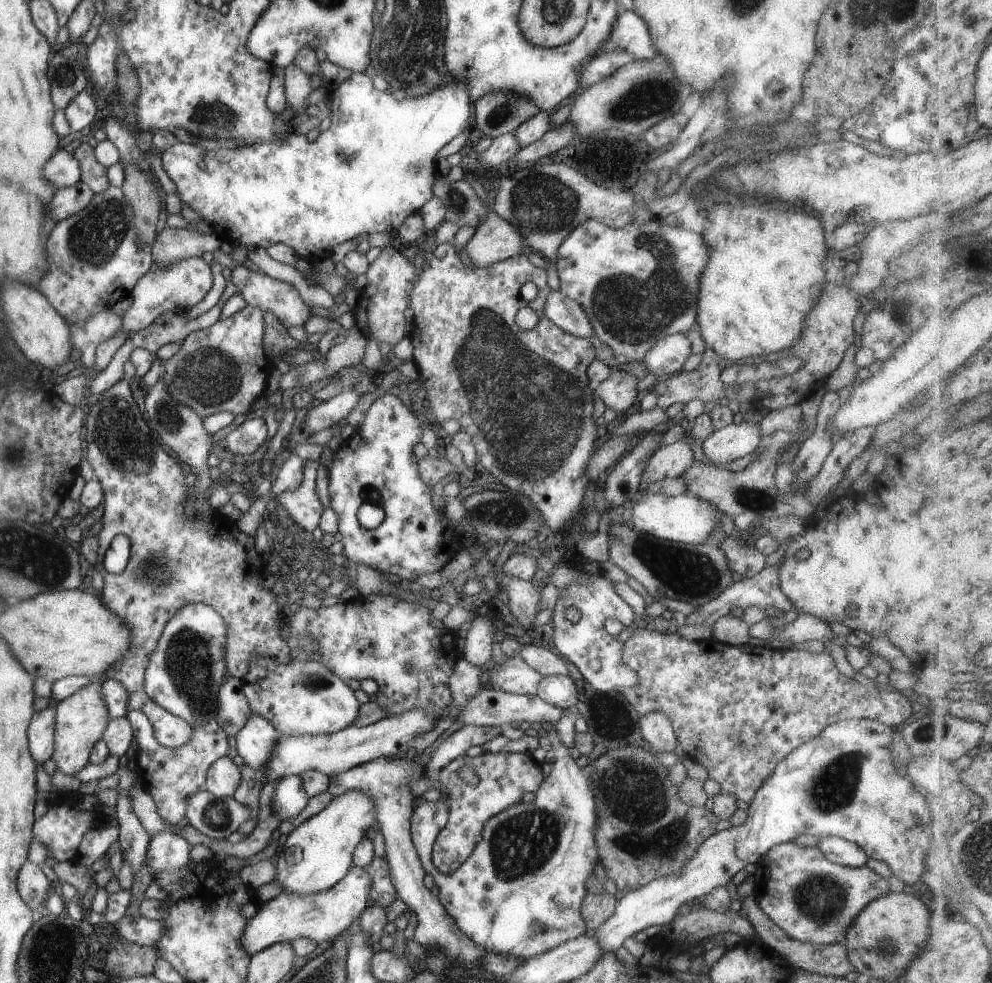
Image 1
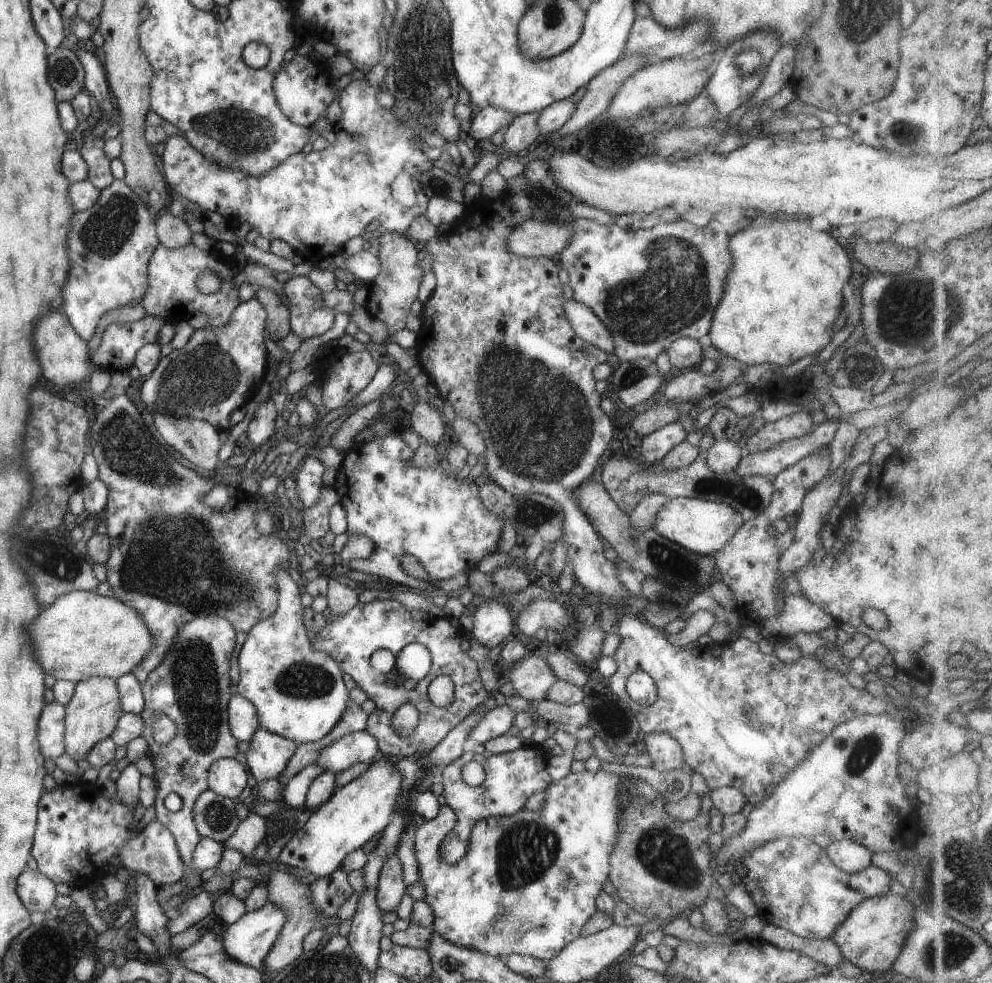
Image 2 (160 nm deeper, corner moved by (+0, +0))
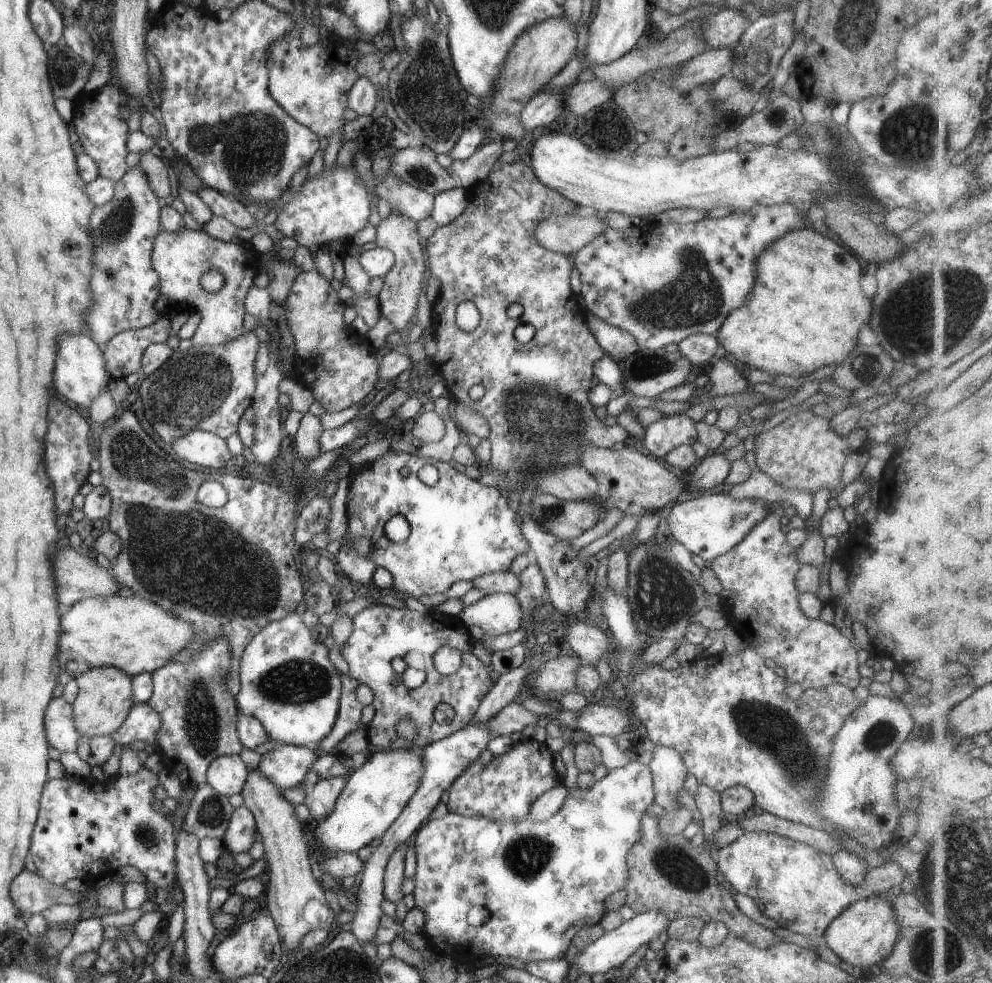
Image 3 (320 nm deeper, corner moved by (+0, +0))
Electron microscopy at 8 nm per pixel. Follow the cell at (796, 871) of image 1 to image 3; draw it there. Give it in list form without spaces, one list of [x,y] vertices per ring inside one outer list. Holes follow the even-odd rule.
[[[744,832],[727,846],[718,850],[716,867],[720,879],[724,879],[728,886],[733,886],[739,894],[748,896],[757,904],[763,916],[774,920],[777,926],[790,930],[792,933],[802,934],[813,939],[821,939],[829,922],[833,920],[845,907],[852,902],[865,899],[871,895],[885,894],[889,889],[907,879],[905,871],[897,863],[883,863],[879,867],[868,868],[863,882],[853,886],[845,882],[835,870],[832,858],[806,844],[777,836],[766,832]]]

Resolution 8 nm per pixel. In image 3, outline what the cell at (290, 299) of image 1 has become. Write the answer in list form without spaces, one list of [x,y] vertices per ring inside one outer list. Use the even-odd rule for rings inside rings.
[[[183,226],[173,232],[159,230],[152,242],[150,261],[159,279],[160,295],[169,298],[172,306],[185,302],[191,307],[191,312],[199,312],[200,321],[190,337],[192,345],[223,344],[248,331],[242,325],[244,297],[252,278],[258,274],[259,261],[259,253],[248,241],[228,243],[214,239],[201,227],[191,230]],[[211,269],[222,274],[223,284],[215,292],[205,292],[200,278]]]

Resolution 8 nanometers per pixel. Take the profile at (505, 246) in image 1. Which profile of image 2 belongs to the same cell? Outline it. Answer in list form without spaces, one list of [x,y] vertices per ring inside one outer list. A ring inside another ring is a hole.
[[[527,219],[515,225],[505,239],[508,251],[522,257],[549,257],[559,254],[572,239],[569,221],[538,221]]]

